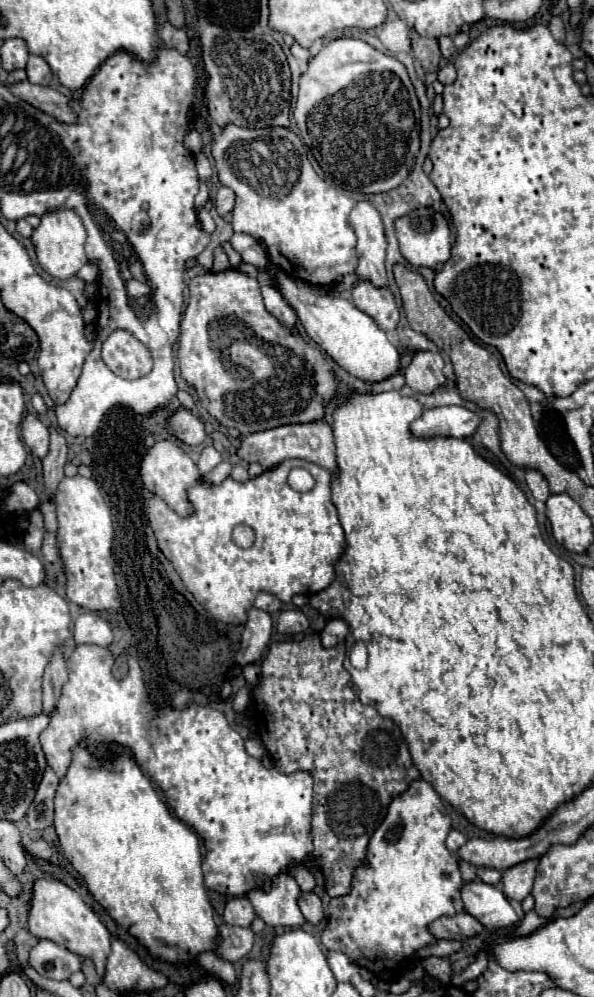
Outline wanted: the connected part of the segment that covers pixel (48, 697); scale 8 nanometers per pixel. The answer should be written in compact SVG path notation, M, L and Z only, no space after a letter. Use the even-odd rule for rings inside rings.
M57 648L43 676L43 712L47 716L55 712L55 706L65 682L67 682L67 666L63 660L63 648Z

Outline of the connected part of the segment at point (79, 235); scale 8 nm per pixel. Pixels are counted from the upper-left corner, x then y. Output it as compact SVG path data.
M59 210L59 212L49 212L41 218L39 228L33 232L31 242L35 246L35 254L37 254L37 262L39 266L53 278L57 280L69 280L73 278L79 268L87 262L85 256L85 228L81 218L75 212L69 210Z

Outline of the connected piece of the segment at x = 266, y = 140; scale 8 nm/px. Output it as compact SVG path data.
M229 124L227 128L223 128L221 136L213 138L213 158L221 184L229 186L237 194L237 202L233 208L233 230L245 232L263 242L271 264L281 268L289 278L299 278L323 288L335 288L345 274L355 272L357 238L349 226L349 214L355 208L355 200L315 174L307 152L295 132L291 132L289 128L251 130Z

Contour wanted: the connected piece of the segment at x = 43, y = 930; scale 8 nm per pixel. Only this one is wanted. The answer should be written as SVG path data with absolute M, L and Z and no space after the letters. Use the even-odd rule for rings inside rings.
M41 878L33 886L33 906L29 912L29 932L37 938L47 938L57 942L59 946L65 946L67 950L91 958L97 966L97 974L103 976L105 972L105 960L111 952L109 932L105 924L97 918L97 914L83 902L83 898L69 888L67 884L53 880L53 878Z

